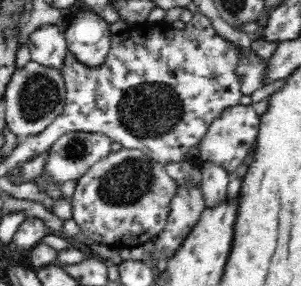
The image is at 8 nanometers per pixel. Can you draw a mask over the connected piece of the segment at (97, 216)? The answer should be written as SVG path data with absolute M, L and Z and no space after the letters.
M122 147L117 152L111 152L106 158L102 159L101 162L94 164L92 168L84 176L81 176L73 193L73 219L85 230L86 236L88 239L97 243L98 245L110 245L115 246L116 248L123 247L140 247L145 242L150 240L154 240L157 234L164 228L166 224L166 218L168 216L168 212L170 212L170 207L168 207L168 202L170 202L170 198L174 196L174 192L176 192L176 181L172 179L164 169L164 165L160 162L156 162L151 156L144 154L142 151L138 149L132 149L128 147Z

